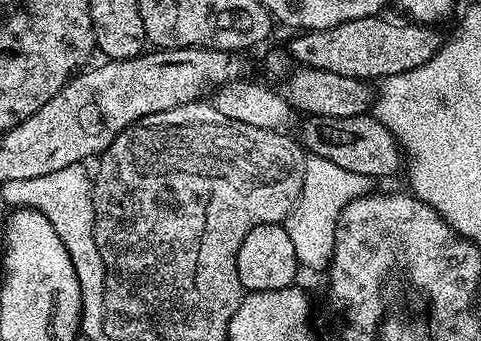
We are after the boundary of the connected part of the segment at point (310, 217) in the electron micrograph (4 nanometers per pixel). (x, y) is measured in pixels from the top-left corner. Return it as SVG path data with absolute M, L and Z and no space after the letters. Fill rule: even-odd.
M310 155L305 161L303 190L297 204L289 211L288 220L284 221L287 234L291 234L291 243L295 246L298 265L305 268L328 269L329 260L333 257L335 230L345 207L370 191L370 177L363 174L351 174L327 158Z

